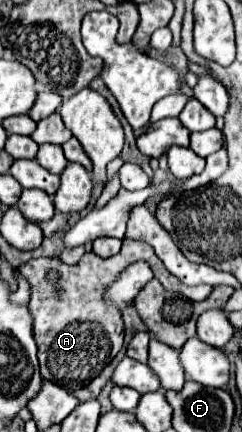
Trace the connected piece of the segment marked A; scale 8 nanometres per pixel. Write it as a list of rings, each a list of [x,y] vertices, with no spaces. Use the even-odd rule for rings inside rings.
[[[124,239],[120,253],[108,259],[102,259],[94,253],[86,253],[76,265],[66,265],[56,257],[52,259],[40,257],[40,259],[30,259],[18,269],[32,287],[32,299],[28,307],[34,315],[34,339],[38,345],[42,379],[54,381],[56,385],[64,387],[68,393],[74,393],[84,385],[88,385],[94,377],[98,377],[100,371],[116,357],[124,339],[124,323],[120,311],[104,301],[104,291],[110,283],[114,283],[120,277],[122,269],[126,269],[128,265],[140,259],[148,261],[148,265],[154,271],[154,277],[168,291],[182,293],[194,301],[204,301],[212,291],[210,285],[198,285],[198,287],[184,285],[162,265],[162,261],[154,253],[154,249],[150,249],[148,243],[134,239]],[[50,269],[60,271],[64,279],[60,277],[58,283],[46,281],[46,271]]]

